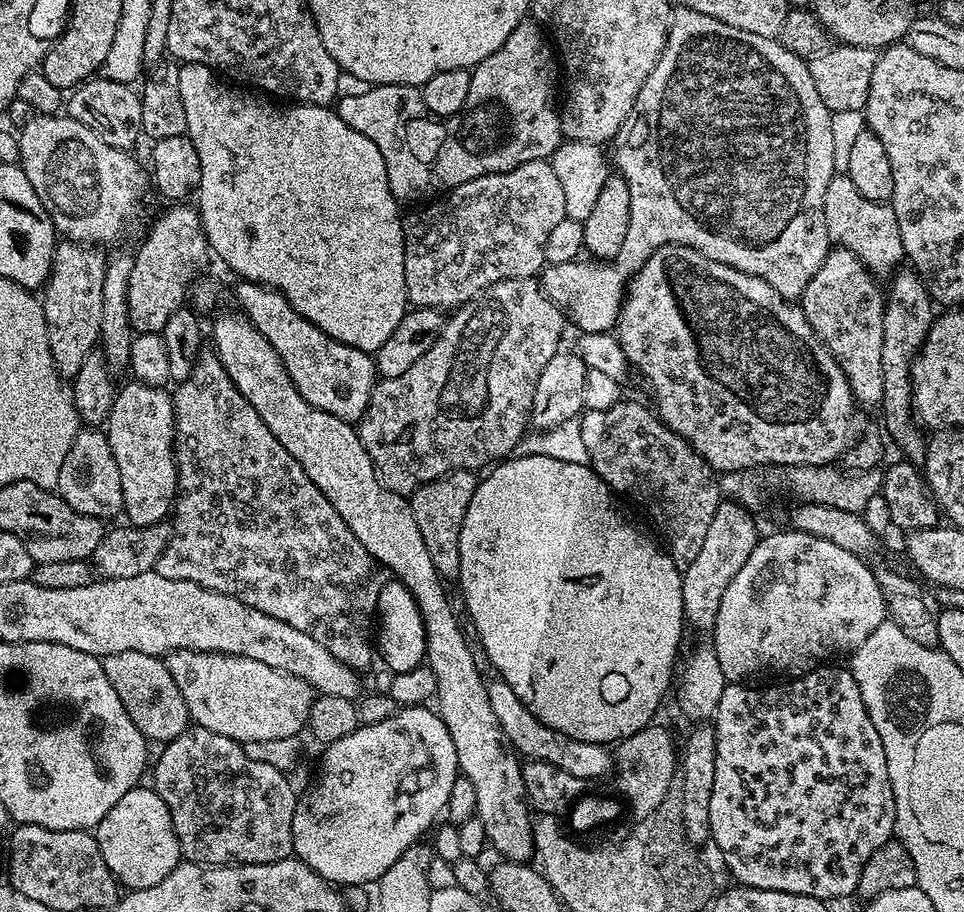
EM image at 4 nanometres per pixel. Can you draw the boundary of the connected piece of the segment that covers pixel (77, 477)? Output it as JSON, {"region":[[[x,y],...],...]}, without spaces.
{"region":[[[103,431],[77,432],[72,449],[62,462],[58,494],[83,516],[109,518],[108,516],[116,515],[119,517],[123,513],[122,478],[118,470],[118,462],[114,462],[114,454],[110,450],[110,442]]]}

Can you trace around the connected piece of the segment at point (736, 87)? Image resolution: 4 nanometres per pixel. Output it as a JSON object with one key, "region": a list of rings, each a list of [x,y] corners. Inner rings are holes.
{"region":[[[677,7],[672,13],[672,27],[668,29],[668,45],[660,55],[660,61],[646,78],[638,98],[634,102],[631,114],[621,126],[610,148],[610,160],[617,164],[624,178],[633,179],[636,172],[636,156],[644,156],[640,168],[644,173],[634,180],[632,206],[630,208],[629,229],[623,239],[618,254],[607,262],[592,262],[583,264],[583,259],[577,258],[565,264],[553,264],[545,267],[542,272],[542,287],[545,296],[555,302],[560,311],[569,321],[580,327],[581,333],[608,332],[617,327],[620,310],[624,307],[626,289],[640,267],[647,262],[659,248],[667,248],[680,244],[684,248],[693,248],[701,252],[707,260],[722,262],[731,268],[742,270],[751,276],[762,278],[774,288],[776,293],[789,302],[801,299],[814,274],[822,266],[830,251],[830,241],[826,230],[824,217],[824,199],[826,186],[833,176],[837,175],[834,162],[834,137],[831,133],[832,113],[818,98],[818,90],[814,90],[814,80],[810,78],[805,57],[790,54],[780,45],[779,39],[771,36],[750,34],[750,30],[738,30],[738,26],[726,26],[726,22],[718,22],[718,18],[710,18],[692,8]]]}

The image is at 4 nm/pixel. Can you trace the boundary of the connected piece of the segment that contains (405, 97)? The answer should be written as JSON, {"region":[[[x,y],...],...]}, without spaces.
{"region":[[[531,18],[521,20],[520,23],[516,25],[515,30],[510,34],[510,38],[506,38],[506,42],[502,42],[502,46],[498,50],[494,50],[494,54],[490,54],[490,57],[492,57],[492,60],[487,57],[485,58],[488,64],[478,64],[475,68],[471,69],[471,110],[465,111],[455,123],[448,118],[434,118],[432,113],[429,112],[426,102],[420,96],[420,88],[410,84],[377,84],[370,90],[366,90],[366,94],[354,94],[351,98],[341,96],[335,101],[334,111],[340,115],[342,122],[346,122],[346,126],[358,130],[358,134],[366,134],[366,138],[370,138],[370,142],[374,142],[374,146],[378,146],[378,154],[382,154],[382,162],[386,162],[386,178],[390,182],[390,190],[394,194],[394,198],[397,202],[405,202],[404,200],[420,200],[416,202],[424,202],[429,198],[439,197],[441,194],[451,192],[453,188],[462,186],[462,182],[470,182],[474,178],[482,178],[491,172],[509,172],[517,168],[518,165],[525,164],[526,162],[548,160],[554,155],[556,149],[560,147],[562,143],[562,133],[560,130],[557,92],[558,56],[544,29]]]}

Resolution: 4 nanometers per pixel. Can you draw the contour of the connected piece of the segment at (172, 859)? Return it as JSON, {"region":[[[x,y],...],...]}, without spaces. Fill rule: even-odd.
{"region":[[[155,787],[131,788],[109,810],[94,829],[106,866],[125,889],[148,888],[160,883],[182,860],[180,843],[174,834],[170,810]]]}

